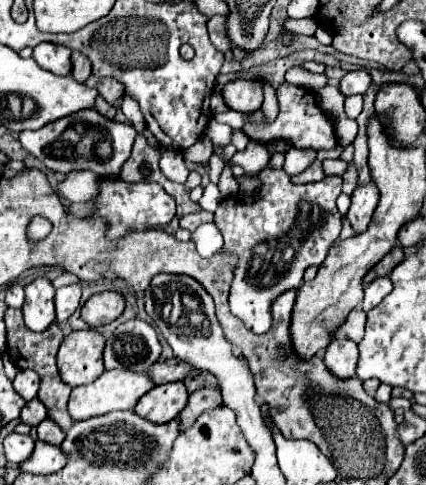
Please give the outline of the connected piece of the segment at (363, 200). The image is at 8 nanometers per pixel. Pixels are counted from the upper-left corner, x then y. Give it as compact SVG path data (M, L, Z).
M373 183L369 185L361 185L353 191L351 195L351 207L347 211L347 219L351 223L351 227L355 229L355 233L361 233L369 227L371 223L371 215L377 207L379 201L379 191Z

